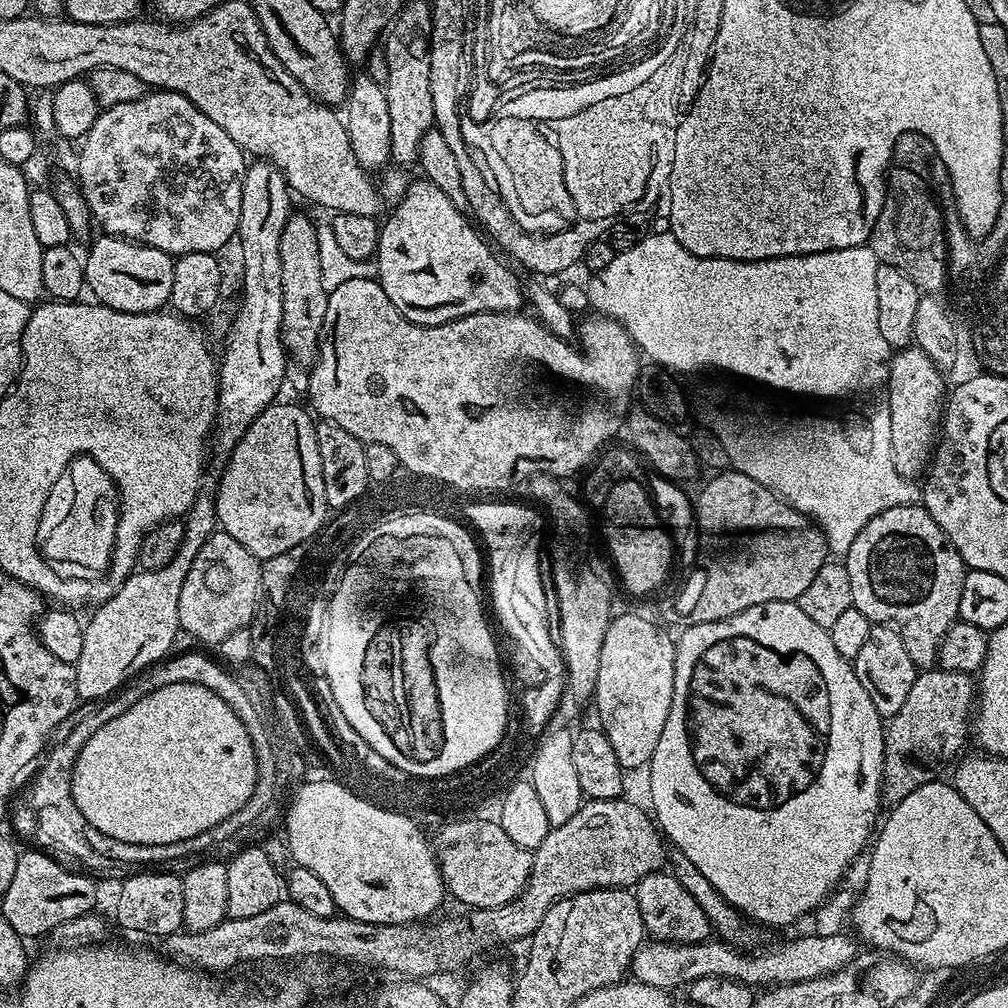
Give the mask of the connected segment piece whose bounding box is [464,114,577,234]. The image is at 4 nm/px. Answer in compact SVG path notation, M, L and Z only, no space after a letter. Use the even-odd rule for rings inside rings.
M500 114L491 120L482 121L481 124L475 124L470 118L465 119L464 140L478 154L486 154L485 160L490 160L482 162L483 167L490 173L496 189L503 194L504 207L514 218L514 222L518 222L518 226L533 234L560 234L571 220L577 219L570 190L566 190L564 159L559 143L552 138L542 142L542 138L538 138L534 130L526 126L523 115ZM500 126L514 126L518 136L512 144L498 146L498 152L494 138L498 138Z

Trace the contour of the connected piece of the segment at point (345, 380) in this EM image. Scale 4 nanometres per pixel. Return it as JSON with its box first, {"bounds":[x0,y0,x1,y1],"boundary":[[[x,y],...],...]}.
{"bounds":[308,276,642,492],"boundary":[[[359,276],[358,278],[350,278],[350,282],[342,282],[342,286],[338,286],[337,288],[331,289],[328,293],[328,305],[326,306],[326,318],[324,319],[324,335],[320,337],[320,354],[316,358],[316,363],[311,365],[310,371],[312,372],[308,376],[308,392],[312,395],[312,404],[311,407],[314,409],[316,407],[315,415],[319,417],[321,421],[328,421],[332,424],[337,424],[343,430],[346,430],[347,433],[352,434],[354,438],[361,441],[363,445],[366,446],[366,438],[363,438],[364,432],[390,432],[390,434],[394,434],[394,436],[390,436],[390,440],[392,438],[400,438],[400,444],[404,442],[406,444],[406,438],[414,438],[414,456],[412,456],[412,450],[410,450],[410,446],[406,448],[402,448],[400,446],[400,453],[396,455],[397,465],[401,469],[404,468],[408,472],[413,472],[416,476],[425,476],[426,481],[434,481],[437,477],[444,477],[444,480],[449,480],[455,484],[458,490],[466,490],[468,492],[498,492],[501,488],[506,487],[508,484],[516,484],[521,480],[521,482],[527,481],[534,475],[538,475],[540,473],[544,473],[546,475],[552,475],[554,477],[566,478],[566,476],[572,476],[575,472],[583,473],[585,469],[589,467],[597,459],[598,453],[605,447],[604,443],[607,442],[608,439],[611,438],[612,435],[615,434],[616,431],[623,429],[626,424],[626,417],[630,411],[630,405],[633,403],[631,400],[634,400],[634,389],[637,387],[638,381],[640,379],[640,373],[642,371],[642,363],[640,364],[640,360],[642,361],[641,353],[638,351],[635,344],[632,342],[632,335],[626,331],[623,326],[618,322],[608,322],[605,328],[588,328],[583,329],[582,332],[582,340],[584,336],[584,352],[579,352],[575,347],[577,346],[575,343],[569,342],[567,340],[563,340],[562,338],[558,338],[551,330],[548,329],[544,324],[541,324],[539,320],[536,319],[535,315],[527,314],[528,316],[524,316],[525,313],[523,311],[518,312],[479,312],[478,314],[470,314],[469,316],[463,316],[462,318],[458,318],[457,320],[451,320],[450,322],[446,322],[445,324],[439,324],[438,326],[422,326],[421,324],[415,324],[414,322],[410,322],[409,320],[402,315],[402,313],[398,310],[398,306],[394,306],[394,302],[390,302],[390,298],[386,298],[386,290],[382,290],[382,286],[380,285],[379,279],[369,278],[366,276]]]}

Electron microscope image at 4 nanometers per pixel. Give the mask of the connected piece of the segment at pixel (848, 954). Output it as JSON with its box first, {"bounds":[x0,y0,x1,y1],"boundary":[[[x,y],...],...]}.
{"bounds":[630,932,858,990],"boundary":[[[844,932],[829,936],[809,934],[780,944],[777,948],[768,948],[765,952],[741,950],[719,938],[709,938],[701,944],[670,944],[666,940],[656,940],[641,944],[632,959],[630,972],[635,980],[646,986],[669,990],[683,989],[698,978],[734,978],[749,986],[806,982],[838,972],[855,959],[858,955],[857,941],[849,936]]]}

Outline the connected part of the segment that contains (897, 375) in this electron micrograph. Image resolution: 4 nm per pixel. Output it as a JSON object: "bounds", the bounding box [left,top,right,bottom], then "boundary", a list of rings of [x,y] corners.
{"bounds":[886,348,946,481],"boundary":[[[920,348],[899,349],[889,361],[886,395],[891,416],[891,449],[894,450],[895,472],[905,481],[921,479],[931,465],[946,403],[944,386],[946,380],[941,369]]]}

